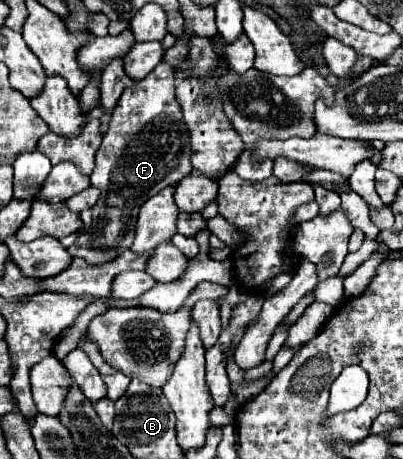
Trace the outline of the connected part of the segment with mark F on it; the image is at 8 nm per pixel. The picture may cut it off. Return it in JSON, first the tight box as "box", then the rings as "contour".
{"box":[67,63,191,265],"contour":[[[159,63],[143,81],[127,87],[123,95],[117,101],[117,107],[111,117],[111,125],[107,135],[103,137],[103,143],[95,157],[95,169],[91,173],[91,185],[101,189],[101,197],[93,211],[93,225],[87,233],[79,235],[79,239],[67,249],[73,257],[83,257],[89,265],[101,265],[107,261],[113,261],[119,253],[131,247],[131,241],[135,237],[135,223],[139,207],[153,195],[157,195],[161,189],[169,185],[177,185],[183,177],[191,173],[191,137],[187,133],[181,105],[175,97],[175,79],[173,79],[173,67],[167,63]]]}

